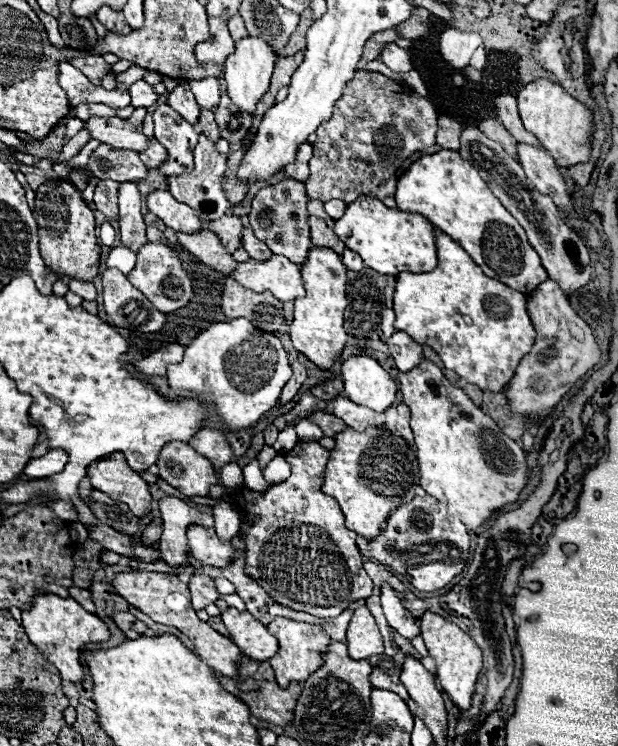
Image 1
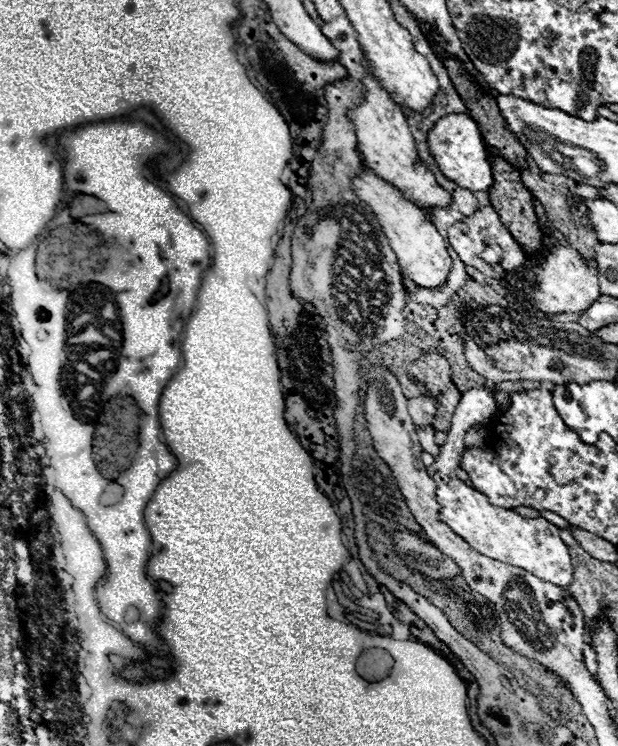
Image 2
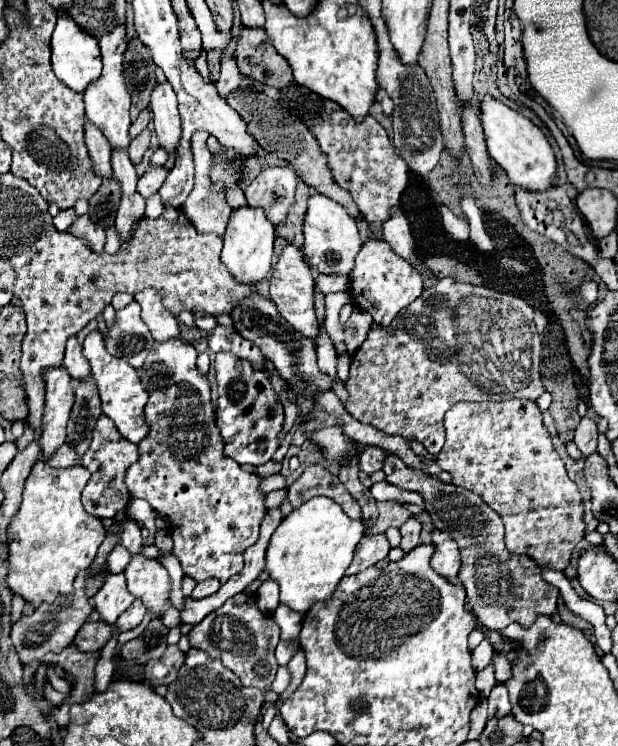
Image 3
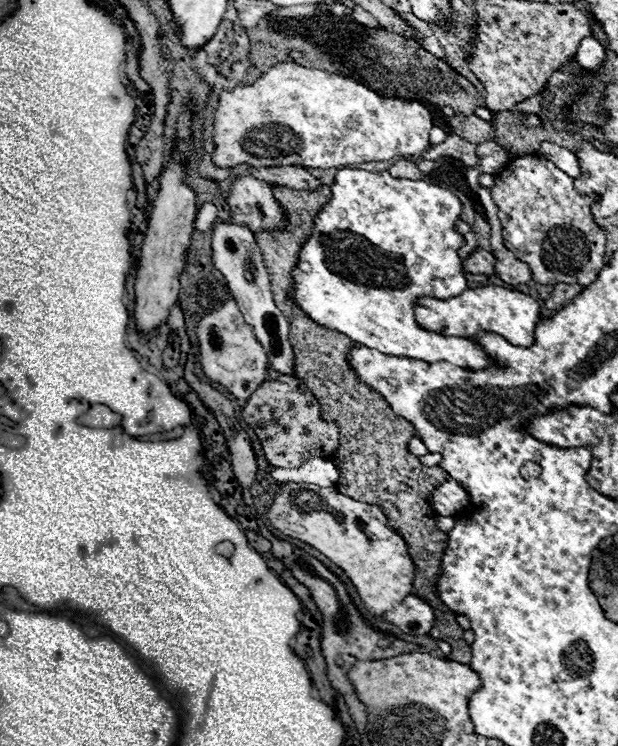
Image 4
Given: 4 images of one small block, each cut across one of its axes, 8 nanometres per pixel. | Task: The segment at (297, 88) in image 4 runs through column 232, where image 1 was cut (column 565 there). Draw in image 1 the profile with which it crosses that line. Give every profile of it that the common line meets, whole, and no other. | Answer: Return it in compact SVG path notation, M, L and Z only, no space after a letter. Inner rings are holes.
M544 78L526 84L518 94L518 110L524 128L536 134L542 146L554 156L558 166L582 164L590 158L592 134L594 134L592 110L582 102L574 100L560 84Z

